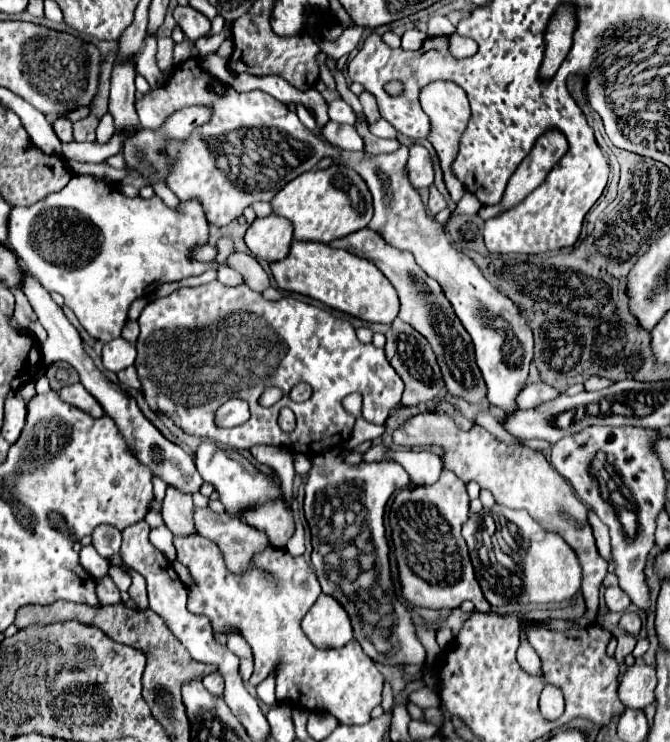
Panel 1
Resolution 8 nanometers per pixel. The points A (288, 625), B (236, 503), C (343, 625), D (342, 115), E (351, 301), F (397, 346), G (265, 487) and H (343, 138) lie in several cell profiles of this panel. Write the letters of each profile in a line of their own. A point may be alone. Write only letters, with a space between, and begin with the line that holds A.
A
B G
C
D
E
F
H

